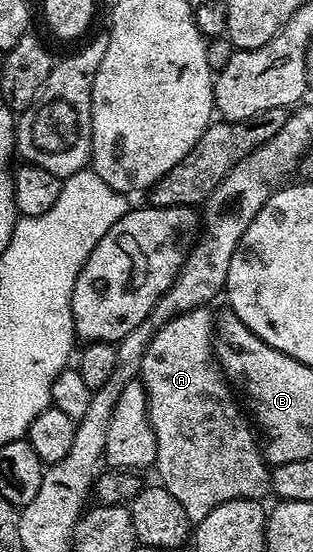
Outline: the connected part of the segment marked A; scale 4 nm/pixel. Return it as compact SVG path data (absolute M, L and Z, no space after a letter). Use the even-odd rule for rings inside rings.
M206 306L193 308L190 312L185 312L169 320L152 338L152 342L142 359L142 371L140 373L140 379L146 386L146 395L150 398L150 425L156 434L156 446L158 447L156 469L158 468L158 476L162 479L159 480L161 487L166 488L168 494L172 494L172 498L176 498L176 502L180 502L180 506L184 506L184 514L188 514L191 525L194 526L198 525L204 518L208 518L208 514L212 514L212 510L216 510L216 506L220 506L224 502L232 502L233 500L256 500L262 502L265 501L265 496L269 497L272 492L270 481L272 468L263 455L260 440L258 442L257 438L254 437L255 429L252 427L251 421L247 417L247 421L242 417L242 412L238 409L237 402L234 401L233 394L235 395L235 393L232 391L231 385L228 383L221 367L215 363L216 316L215 313L210 313L210 310Z

